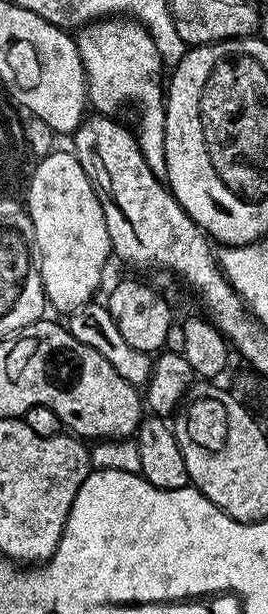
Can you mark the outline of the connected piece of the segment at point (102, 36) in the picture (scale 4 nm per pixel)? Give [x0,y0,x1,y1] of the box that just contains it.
[76,18,166,179]

